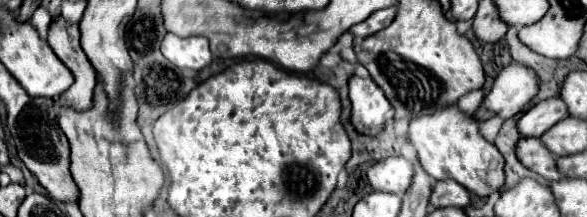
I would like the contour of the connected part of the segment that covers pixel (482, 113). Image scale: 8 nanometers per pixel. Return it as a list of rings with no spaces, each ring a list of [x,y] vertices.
[[[509,64],[499,72],[491,92],[485,96],[473,118],[487,120],[491,116],[501,116],[503,120],[507,120],[519,114],[537,94],[537,90],[539,80],[531,68],[521,64]]]

